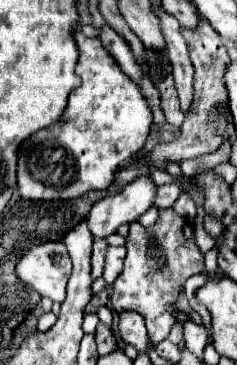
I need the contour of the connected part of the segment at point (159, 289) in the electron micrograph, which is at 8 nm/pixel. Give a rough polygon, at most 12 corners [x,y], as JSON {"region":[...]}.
{"region":[[173,209],[129,223],[115,311],[143,315],[153,345],[179,289],[205,271],[193,225]]}

